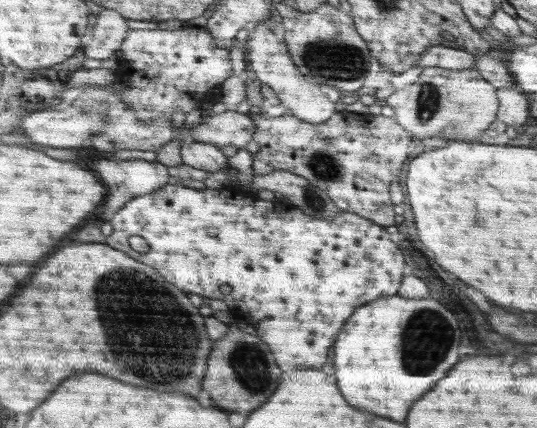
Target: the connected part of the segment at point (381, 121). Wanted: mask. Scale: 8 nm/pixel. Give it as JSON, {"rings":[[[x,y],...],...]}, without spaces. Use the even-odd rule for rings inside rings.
{"rings":[[[287,111],[278,117],[249,114],[256,126],[253,140],[260,145],[260,150],[254,155],[253,171],[255,175],[268,175],[275,170],[287,170],[292,174],[301,175],[314,186],[324,190],[342,211],[352,212],[368,218],[380,226],[394,224],[394,204],[390,196],[392,180],[400,174],[402,164],[408,160],[411,132],[406,132],[393,117],[383,115],[368,116],[364,120],[346,120],[341,113],[334,114],[328,122],[305,122]]]}

